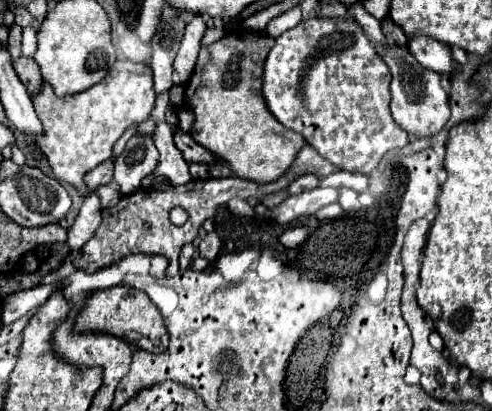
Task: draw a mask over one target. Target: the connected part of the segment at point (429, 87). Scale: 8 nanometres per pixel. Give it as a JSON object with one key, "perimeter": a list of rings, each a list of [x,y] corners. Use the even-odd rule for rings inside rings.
{"perimeter":[[[377,44],[377,52],[383,56],[383,60],[387,62],[389,70],[393,74],[393,80],[391,80],[393,120],[403,130],[407,130],[407,134],[413,138],[431,138],[431,136],[439,134],[451,114],[449,104],[447,104],[447,92],[443,90],[443,84],[441,84],[441,76],[437,76],[435,72],[429,72],[427,68],[421,68],[421,64],[417,64],[415,56],[407,48],[401,48],[397,44],[393,44],[393,46]]]}

